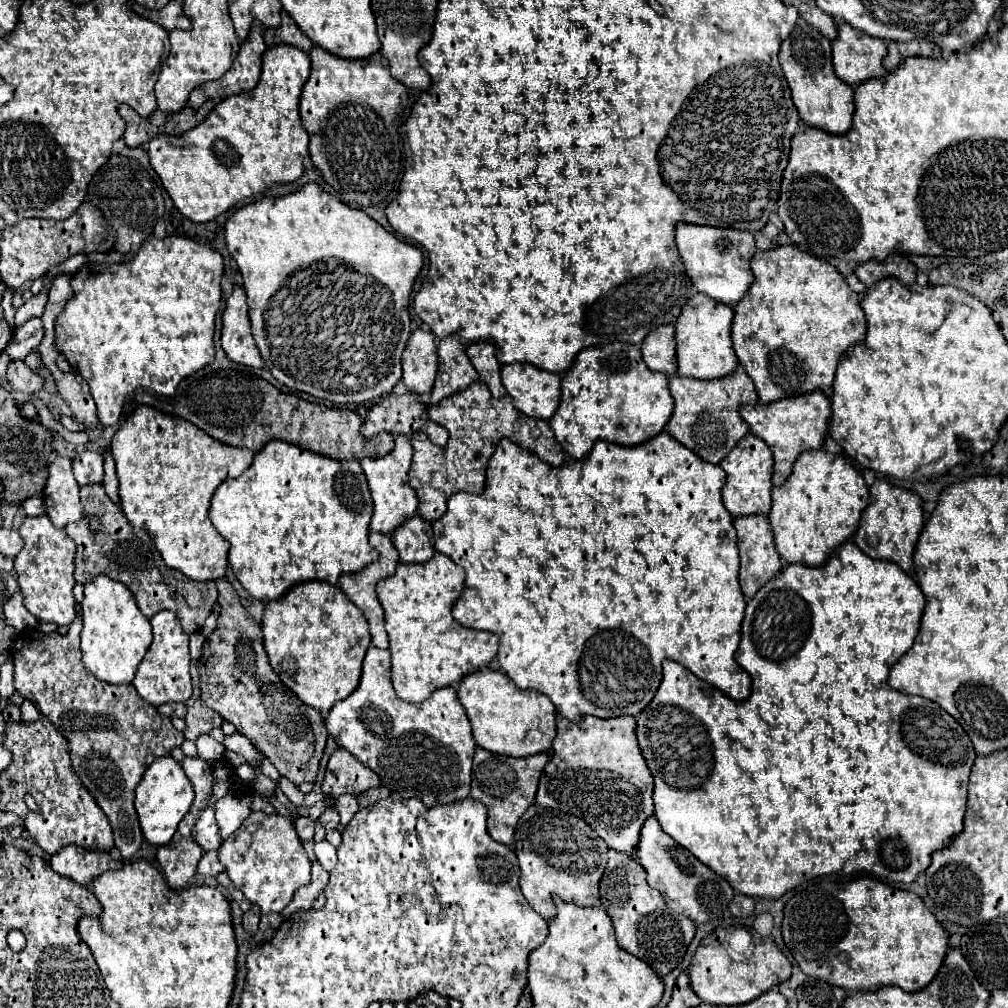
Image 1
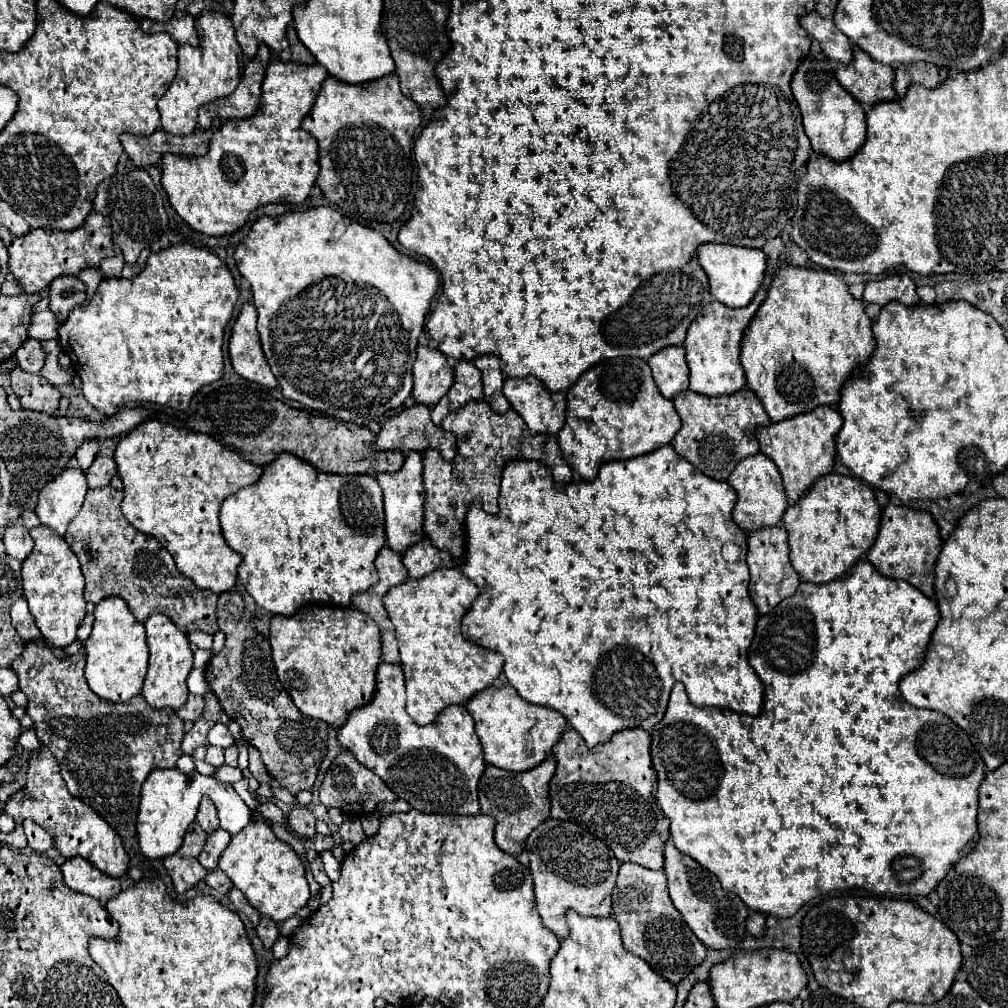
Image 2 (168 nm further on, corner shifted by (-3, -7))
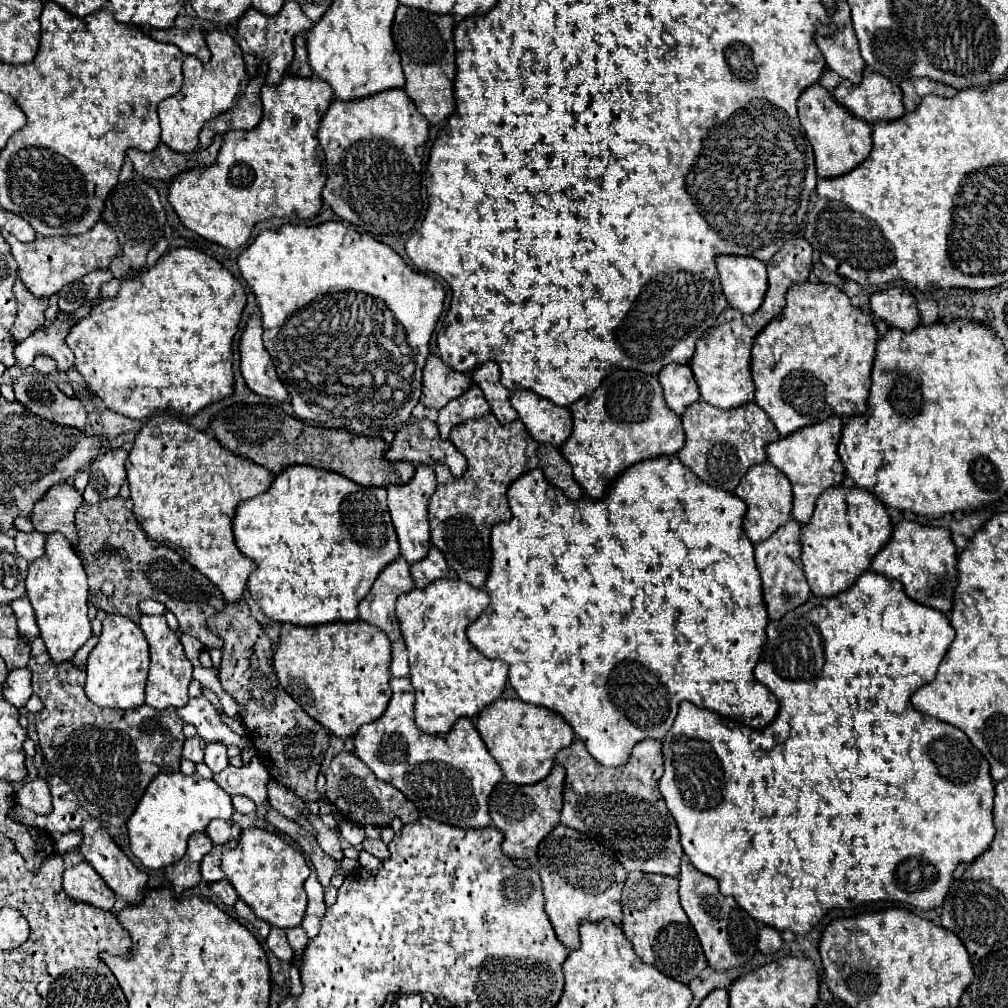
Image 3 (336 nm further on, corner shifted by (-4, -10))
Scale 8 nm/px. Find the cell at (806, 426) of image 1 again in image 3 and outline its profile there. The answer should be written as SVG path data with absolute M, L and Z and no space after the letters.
M829 416L823 422L799 428L799 430L791 432L789 436L769 442L765 448L767 460L775 468L779 468L789 478L789 482L793 486L793 518L797 522L803 522L803 524L809 522L817 496L825 488L841 484L841 480L845 476L845 468L843 468L839 454L837 454L841 426L843 426L843 422L839 416Z

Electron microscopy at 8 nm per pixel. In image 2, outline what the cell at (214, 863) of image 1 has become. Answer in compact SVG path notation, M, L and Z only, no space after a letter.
M214 869L212 873L208 873L206 875L206 883L212 887L212 889L216 889L218 893L222 893L222 895L226 895L230 889L232 889L232 881L224 875L224 871L220 871L220 869Z

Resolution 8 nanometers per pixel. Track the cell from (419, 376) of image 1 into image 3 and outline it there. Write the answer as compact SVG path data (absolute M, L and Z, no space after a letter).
M429 354L423 368L421 404L427 408L441 410L449 400L461 396L469 388L469 384L471 378L467 374L451 370L443 364L439 356Z

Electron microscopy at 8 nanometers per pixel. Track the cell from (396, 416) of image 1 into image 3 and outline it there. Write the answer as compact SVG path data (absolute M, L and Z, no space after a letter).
M421 420L421 424L413 422L413 424L403 426L395 434L395 438L391 442L391 448L387 450L385 458L387 460L393 460L393 462L395 460L407 460L407 462L413 462L413 464L435 464L435 462L443 462L443 464L449 466L449 470L451 470L451 474L455 478L459 478L465 472L465 466L467 466L465 456L453 446L451 440L441 440L439 430L437 430L437 424L435 422L429 422L429 420Z

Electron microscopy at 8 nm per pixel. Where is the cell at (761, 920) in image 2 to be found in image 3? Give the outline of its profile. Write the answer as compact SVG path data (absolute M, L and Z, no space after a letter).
M761 926L759 928L759 940L757 940L757 948L763 952L763 954L771 954L771 952L777 952L781 948L783 940L781 940L781 934L771 928L771 926Z

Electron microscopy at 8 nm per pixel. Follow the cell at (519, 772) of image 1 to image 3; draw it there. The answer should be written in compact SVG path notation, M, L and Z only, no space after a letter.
M555 764L549 772L547 778L543 778L537 784L529 786L519 786L519 784L509 784L501 780L491 796L489 796L489 816L493 820L493 826L497 826L503 834L505 840L501 844L501 850L505 856L511 860L535 860L537 858L537 846L553 826L559 824L559 812L561 812L561 786L565 780L565 770L561 764Z

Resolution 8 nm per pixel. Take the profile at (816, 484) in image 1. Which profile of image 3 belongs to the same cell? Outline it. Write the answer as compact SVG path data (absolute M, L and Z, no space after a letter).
M831 486L827 488L815 504L813 516L807 524L801 524L801 560L807 584L811 586L813 596L833 596L841 590L847 590L869 566L873 556L881 550L881 544L889 540L889 534L893 530L893 524L889 520L889 514L885 510L885 504L869 490L861 488L845 488L845 486Z

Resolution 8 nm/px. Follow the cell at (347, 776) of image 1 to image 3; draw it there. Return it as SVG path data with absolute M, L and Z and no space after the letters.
M341 752L333 758L329 770L325 772L325 790L329 800L339 808L345 820L359 822L363 826L389 826L391 820L397 816L403 820L403 824L415 822L419 818L417 808L413 802L409 802L397 788L389 786L387 782L381 782L375 778L375 774L353 754L353 752Z

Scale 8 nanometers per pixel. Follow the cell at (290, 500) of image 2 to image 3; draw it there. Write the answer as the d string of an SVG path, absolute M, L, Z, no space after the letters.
M311 466L285 468L267 492L237 504L233 536L237 548L257 564L247 582L251 598L271 620L299 626L357 620L357 604L371 590L377 572L399 556L385 488L359 486L341 474Z

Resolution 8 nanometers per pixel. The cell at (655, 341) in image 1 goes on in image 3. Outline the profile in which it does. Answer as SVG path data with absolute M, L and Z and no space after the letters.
M667 364L661 368L657 378L663 386L665 402L675 414L681 416L689 404L699 400L699 388L687 364Z

